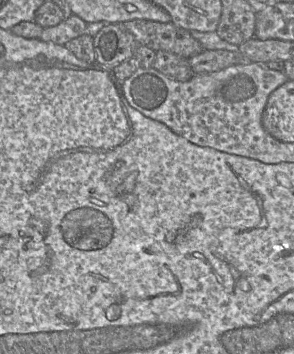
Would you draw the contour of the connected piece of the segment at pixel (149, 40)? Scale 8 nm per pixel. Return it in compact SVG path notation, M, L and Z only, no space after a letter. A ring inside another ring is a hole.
M133 19L123 23L140 45L154 51L164 50L184 58L190 58L205 49L192 37L190 31L173 22Z

